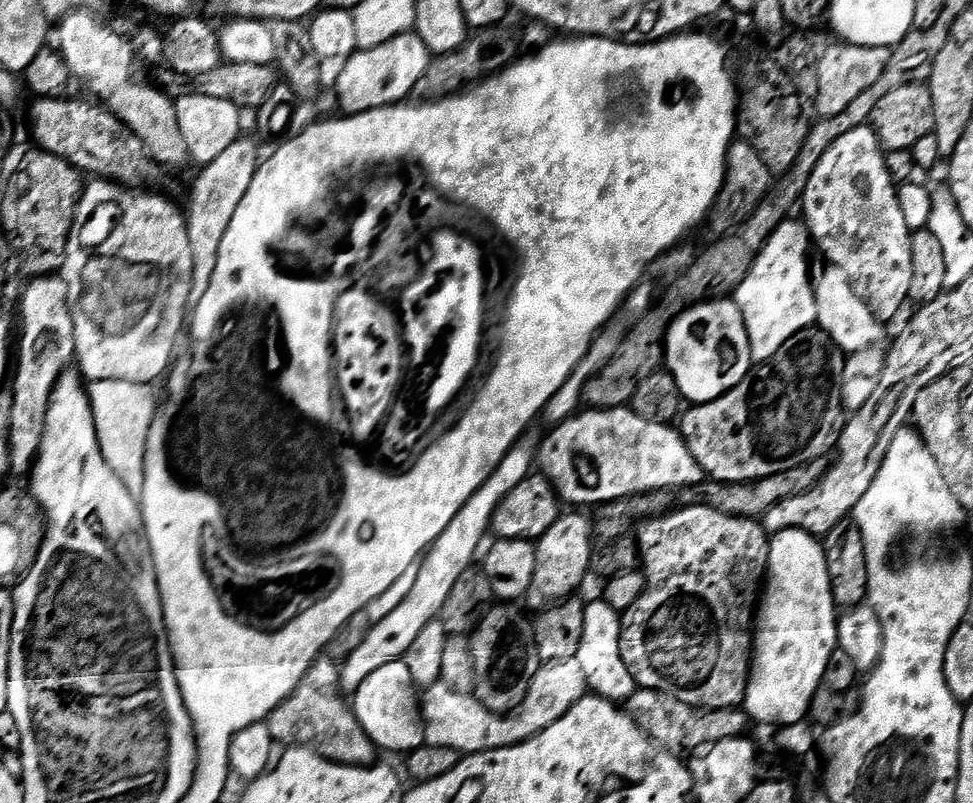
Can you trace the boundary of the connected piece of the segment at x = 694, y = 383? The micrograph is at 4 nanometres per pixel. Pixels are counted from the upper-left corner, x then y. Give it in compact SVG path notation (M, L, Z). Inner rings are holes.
M713 298L685 308L669 324L662 351L681 397L692 404L717 400L745 380L754 367L746 322L732 298Z

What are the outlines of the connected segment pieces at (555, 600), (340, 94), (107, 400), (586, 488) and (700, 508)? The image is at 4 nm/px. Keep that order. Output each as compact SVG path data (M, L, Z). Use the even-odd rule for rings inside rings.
M572 510L569 514L561 514L542 534L536 545L536 565L534 566L534 582L530 582L530 590L526 603L535 610L543 610L567 600L572 592L592 568L592 520L579 516L579 511Z
M415 31L404 32L390 38L382 46L361 48L343 61L340 77L336 80L336 96L345 113L369 112L375 108L385 108L388 104L407 101L415 93L422 74L426 74L434 59L426 42Z
M97 380L88 388L92 402L94 426L98 434L98 446L106 466L118 474L118 482L130 490L132 497L139 497L146 482L146 444L154 418L157 393L152 384L135 384L121 380Z
M628 406L581 411L557 424L548 434L540 448L538 444L538 468L547 476L561 501L565 505L572 504L568 506L599 506L608 504L611 500L638 496L642 492L690 488L703 484L706 480L702 466L698 464L694 454L690 454L683 436L675 427L642 418Z
M689 504L687 506L677 507L675 510L664 513L663 516L654 516L651 520L643 521L638 528L638 556L642 561L642 571L645 578L644 592L638 598L638 602L634 602L634 606L630 606L628 611L623 613L623 628L621 630L621 654L625 660L626 666L629 667L630 674L635 678L640 688L652 688L656 692L665 692L674 698L678 698L682 702L692 704L696 708L740 708L744 703L744 695L748 689L748 673L752 670L752 649L754 647L754 613L758 608L758 593L762 588L762 581L765 579L768 570L768 545L770 543L769 533L766 531L763 523L759 519L749 518L747 516L731 516L725 512L719 512L716 508L710 508L707 504Z

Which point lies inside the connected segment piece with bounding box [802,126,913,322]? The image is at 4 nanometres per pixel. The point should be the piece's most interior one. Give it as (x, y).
(853, 179)

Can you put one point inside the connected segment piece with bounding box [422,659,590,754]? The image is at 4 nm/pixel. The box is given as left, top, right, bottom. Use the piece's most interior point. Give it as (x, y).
(457, 720)

